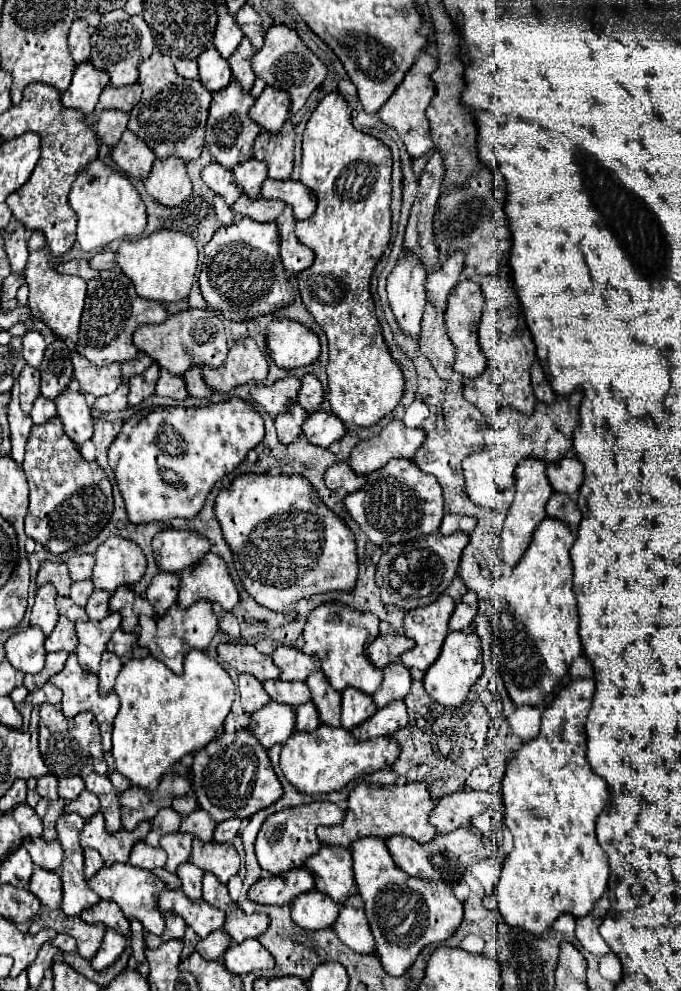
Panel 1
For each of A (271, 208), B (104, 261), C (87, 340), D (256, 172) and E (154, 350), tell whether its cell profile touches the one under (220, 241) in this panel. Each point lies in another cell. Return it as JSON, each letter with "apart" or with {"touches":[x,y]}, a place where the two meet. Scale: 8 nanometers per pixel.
{"A":{"touches":[258,221]},"B":"apart","C":"apart","D":"apart","E":{"touches":[215,311]}}

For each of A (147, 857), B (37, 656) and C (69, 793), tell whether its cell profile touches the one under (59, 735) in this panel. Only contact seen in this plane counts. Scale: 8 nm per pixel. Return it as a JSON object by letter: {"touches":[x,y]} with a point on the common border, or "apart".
{"A":"apart","B":"apart","C":{"touches":[69,775]}}

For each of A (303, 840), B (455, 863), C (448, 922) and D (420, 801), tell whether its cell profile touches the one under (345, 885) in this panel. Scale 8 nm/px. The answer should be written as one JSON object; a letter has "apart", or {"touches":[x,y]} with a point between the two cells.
{"A":{"touches":[311,855]},"B":"apart","C":{"touches":[353,870]},"D":{"touches":[335,845]}}

